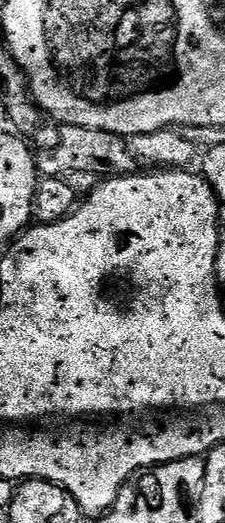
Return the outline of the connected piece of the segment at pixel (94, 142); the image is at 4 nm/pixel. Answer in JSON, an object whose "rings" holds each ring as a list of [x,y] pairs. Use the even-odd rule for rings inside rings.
{"rings":[[[90,124],[45,125],[38,130],[40,133],[36,135],[35,141],[33,140],[35,163],[44,178],[75,175],[80,171],[99,171],[102,165],[108,165],[111,171],[127,171],[130,170],[127,168],[137,161],[128,142],[109,129],[92,127]]]}

